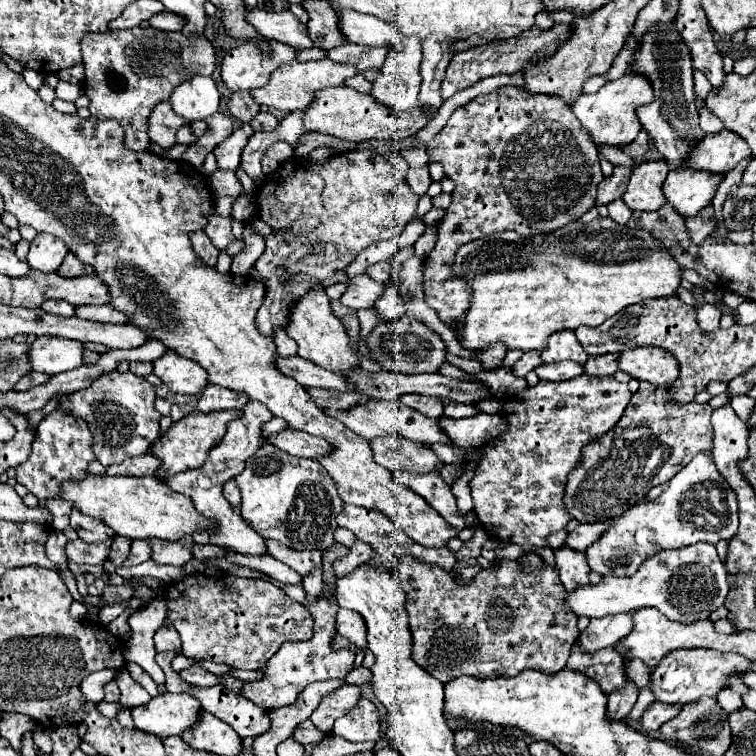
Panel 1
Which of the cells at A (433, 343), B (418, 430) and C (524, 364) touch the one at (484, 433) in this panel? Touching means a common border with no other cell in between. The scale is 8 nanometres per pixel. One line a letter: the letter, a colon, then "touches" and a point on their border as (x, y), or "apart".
A: apart
B: touches (443, 431)
C: apart

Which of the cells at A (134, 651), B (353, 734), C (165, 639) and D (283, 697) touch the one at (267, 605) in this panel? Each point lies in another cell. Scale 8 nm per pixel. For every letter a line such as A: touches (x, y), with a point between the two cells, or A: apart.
A: touches (166, 607)
B: apart
C: touches (178, 633)
D: touches (296, 641)

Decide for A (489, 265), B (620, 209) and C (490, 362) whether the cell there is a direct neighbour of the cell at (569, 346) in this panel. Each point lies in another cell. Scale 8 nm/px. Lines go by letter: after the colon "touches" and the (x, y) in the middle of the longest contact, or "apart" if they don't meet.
A: touches (554, 333)
B: apart
C: apart

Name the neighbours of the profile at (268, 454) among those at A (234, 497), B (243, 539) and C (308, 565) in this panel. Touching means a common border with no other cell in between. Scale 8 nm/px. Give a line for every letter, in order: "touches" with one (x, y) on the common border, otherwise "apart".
A: touches (239, 492)
B: touches (250, 526)
C: touches (292, 548)

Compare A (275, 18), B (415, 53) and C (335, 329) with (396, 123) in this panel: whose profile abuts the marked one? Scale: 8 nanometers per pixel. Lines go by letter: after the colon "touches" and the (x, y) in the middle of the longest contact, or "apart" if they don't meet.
A: apart
B: touches (390, 106)
C: apart

